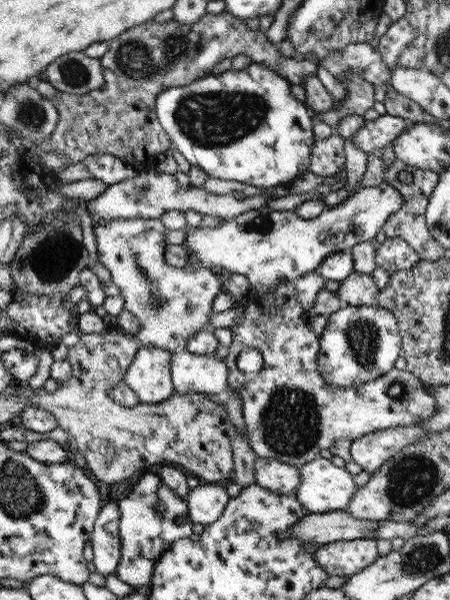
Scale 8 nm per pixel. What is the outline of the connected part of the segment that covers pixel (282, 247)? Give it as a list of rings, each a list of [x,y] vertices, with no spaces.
[[[383,181],[380,186],[359,189],[356,193],[350,194],[346,201],[335,207],[326,208],[320,216],[310,220],[302,220],[293,210],[276,211],[268,206],[260,207],[228,219],[218,228],[186,229],[186,240],[182,245],[189,250],[188,258],[195,256],[202,267],[211,269],[213,272],[223,267],[233,273],[243,274],[250,281],[253,291],[260,294],[272,294],[278,288],[278,284],[288,282],[288,280],[295,281],[298,276],[306,276],[310,272],[317,271],[319,265],[323,264],[323,261],[332,253],[350,252],[356,244],[372,240],[386,224],[388,216],[400,210],[402,202],[402,194],[394,186]]]

